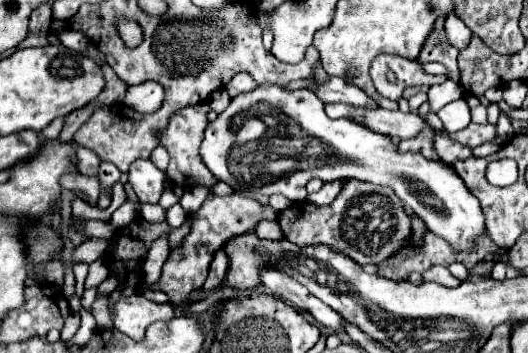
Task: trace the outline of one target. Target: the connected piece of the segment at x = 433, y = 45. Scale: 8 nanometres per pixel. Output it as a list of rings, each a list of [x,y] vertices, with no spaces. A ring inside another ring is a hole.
[[[445,29],[441,31],[431,31],[423,43],[423,49],[421,49],[421,55],[419,59],[425,63],[425,51],[427,51],[427,61],[441,61],[449,67],[451,71],[451,77],[453,79],[459,79],[457,75],[457,55],[459,55],[459,49],[455,49],[447,35],[445,35]]]

